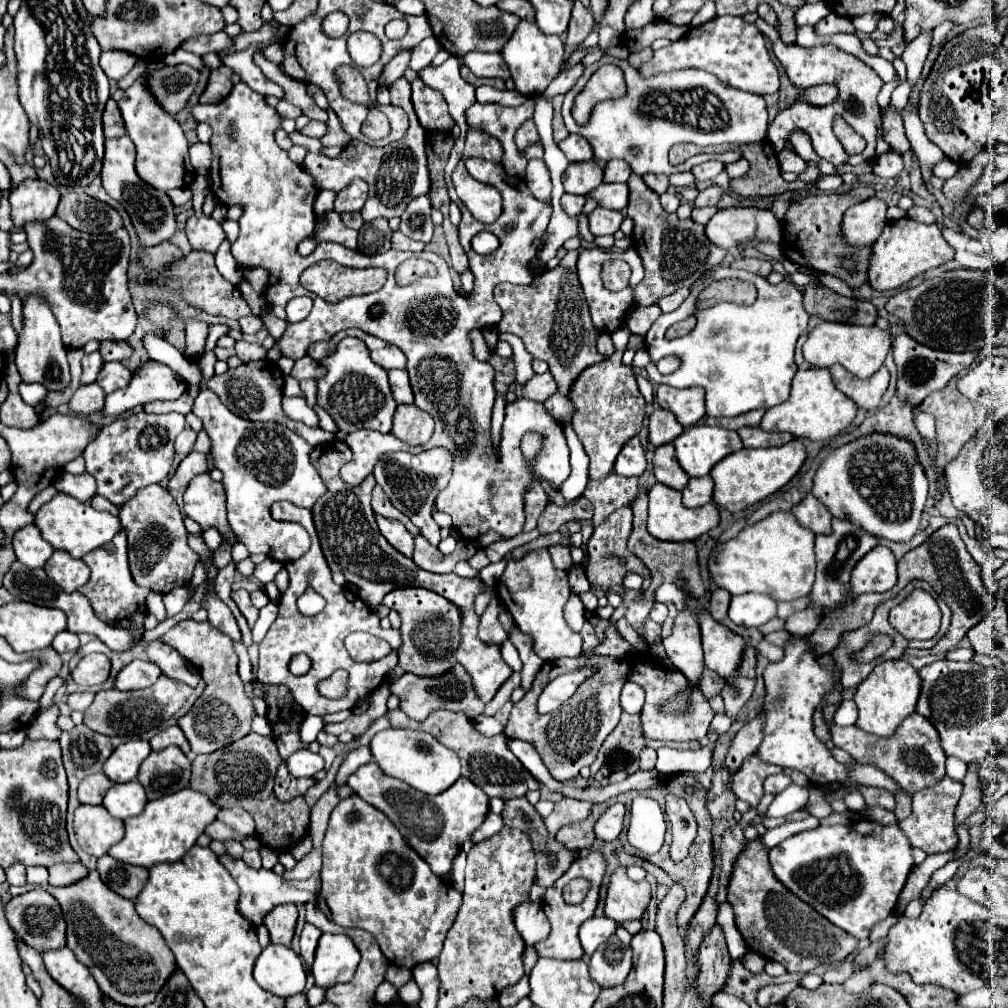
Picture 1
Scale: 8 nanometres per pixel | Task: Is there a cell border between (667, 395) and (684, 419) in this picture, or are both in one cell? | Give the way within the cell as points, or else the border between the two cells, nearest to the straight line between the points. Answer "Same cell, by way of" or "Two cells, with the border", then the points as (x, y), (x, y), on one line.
Same cell, by way of (676, 406)

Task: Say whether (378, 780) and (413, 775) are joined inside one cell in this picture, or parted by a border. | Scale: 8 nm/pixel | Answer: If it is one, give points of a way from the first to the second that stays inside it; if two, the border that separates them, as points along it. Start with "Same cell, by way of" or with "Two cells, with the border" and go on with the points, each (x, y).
Two cells, with the border (374, 761), (385, 774), (398, 778), (411, 788), (431, 796), (445, 793), (445, 790), (451, 788), (462, 775)

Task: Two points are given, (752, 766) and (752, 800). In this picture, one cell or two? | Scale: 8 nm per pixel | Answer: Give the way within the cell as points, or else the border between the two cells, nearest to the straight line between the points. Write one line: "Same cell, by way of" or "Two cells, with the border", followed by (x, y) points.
Same cell, by way of (747, 793)

